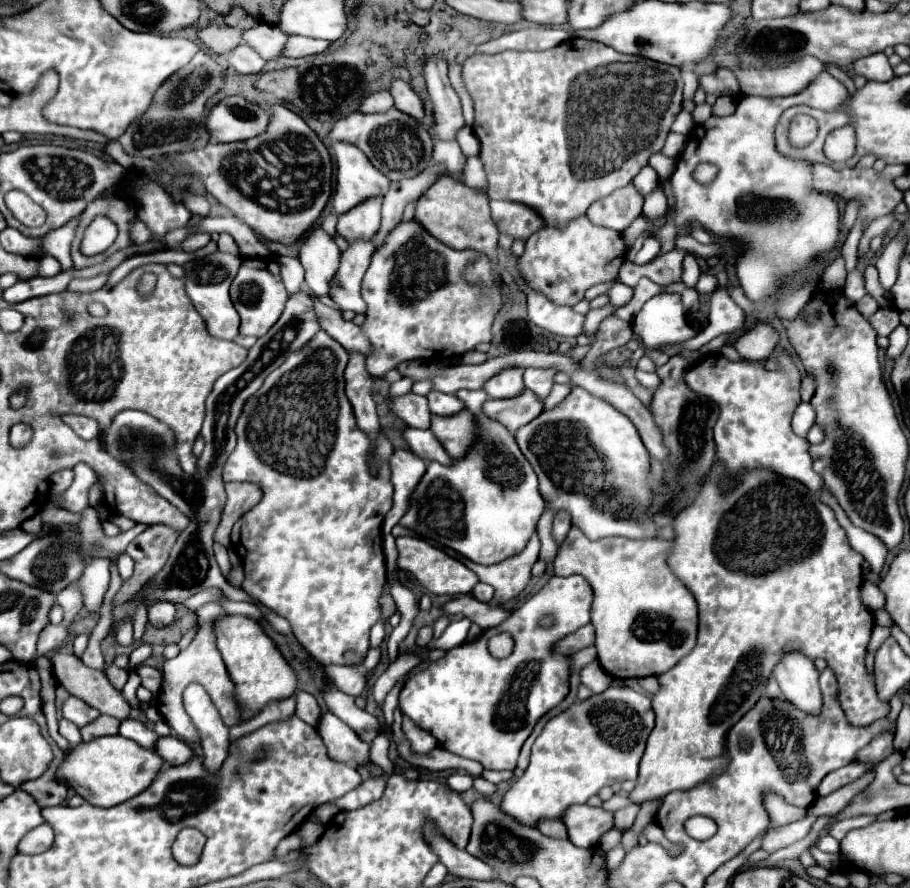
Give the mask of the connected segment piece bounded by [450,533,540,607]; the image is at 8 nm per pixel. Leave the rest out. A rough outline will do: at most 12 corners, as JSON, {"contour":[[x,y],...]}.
{"contour":[[538,533],[518,555],[496,565],[472,563],[450,555],[494,587],[488,607],[518,597],[532,579],[538,559]]}

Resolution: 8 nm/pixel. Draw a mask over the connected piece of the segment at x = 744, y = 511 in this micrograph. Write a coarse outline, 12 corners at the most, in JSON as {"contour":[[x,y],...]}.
{"contour":[[716,461],[668,567],[698,641],[658,677],[638,805],[724,769],[782,653],[850,725],[864,557],[818,493]]}

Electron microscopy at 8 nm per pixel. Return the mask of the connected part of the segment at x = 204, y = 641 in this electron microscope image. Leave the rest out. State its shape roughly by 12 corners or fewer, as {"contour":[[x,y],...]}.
{"contour":[[222,603],[196,611],[198,633],[164,663],[158,711],[198,741],[182,693],[198,681],[228,727],[238,723],[232,681],[216,649]]}

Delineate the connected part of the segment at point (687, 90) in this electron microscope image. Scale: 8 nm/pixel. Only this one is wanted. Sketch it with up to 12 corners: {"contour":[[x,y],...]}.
{"contour":[[680,67],[684,97],[692,99],[698,77],[690,67]]}

